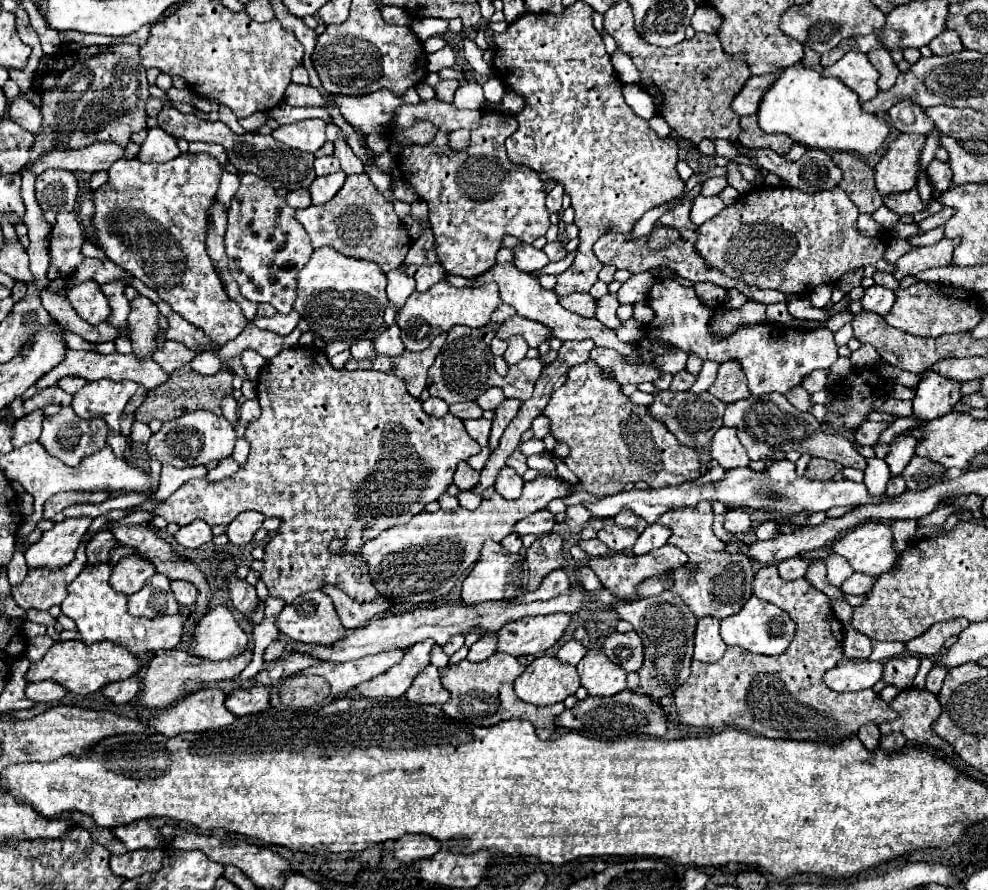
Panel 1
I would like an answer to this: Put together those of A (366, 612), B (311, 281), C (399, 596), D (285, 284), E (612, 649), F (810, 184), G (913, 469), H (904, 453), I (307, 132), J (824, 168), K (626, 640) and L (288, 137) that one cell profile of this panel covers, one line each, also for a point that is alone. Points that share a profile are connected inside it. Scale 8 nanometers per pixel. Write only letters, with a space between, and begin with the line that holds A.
A
B
C
D
E K
F J
G
H
I L

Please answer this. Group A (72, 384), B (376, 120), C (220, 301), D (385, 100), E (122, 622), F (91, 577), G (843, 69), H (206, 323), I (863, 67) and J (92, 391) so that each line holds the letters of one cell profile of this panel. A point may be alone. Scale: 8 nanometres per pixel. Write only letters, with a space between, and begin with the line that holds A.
A
B D
C H
E F
G I
J

